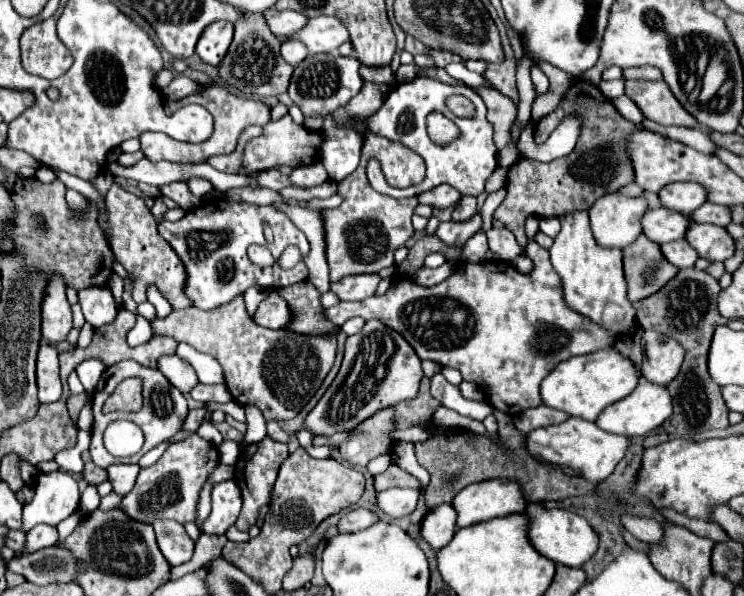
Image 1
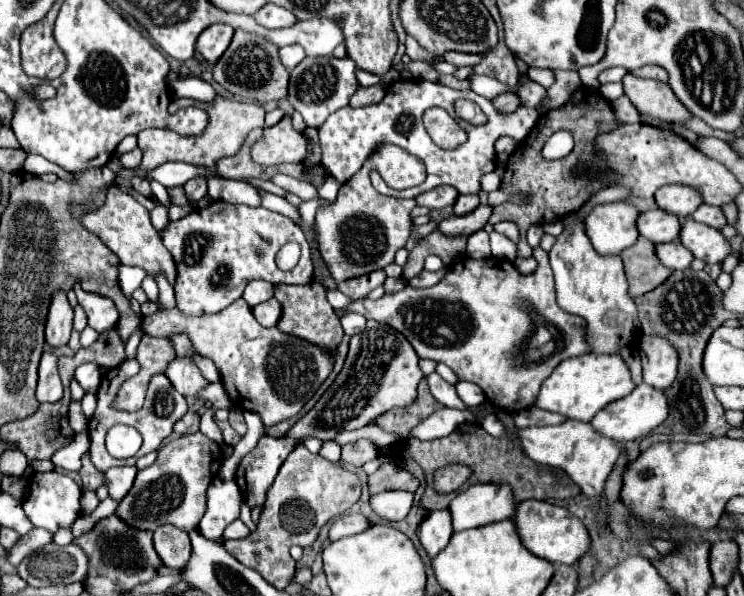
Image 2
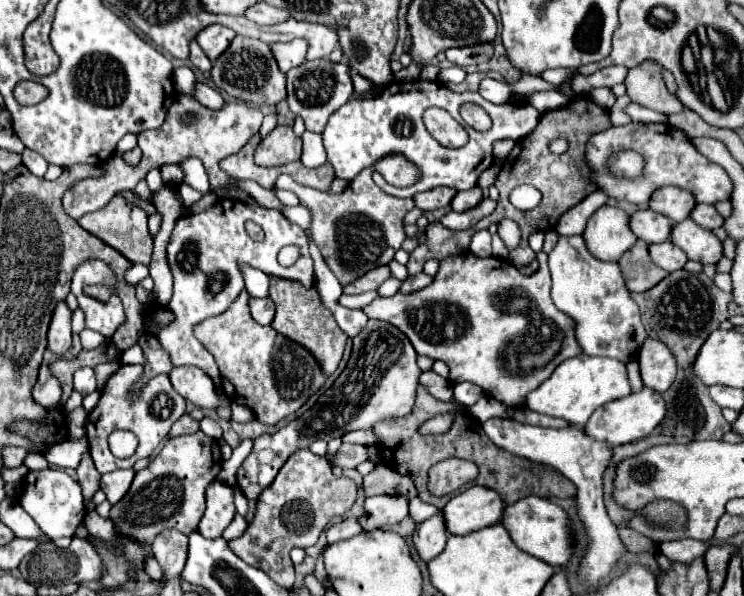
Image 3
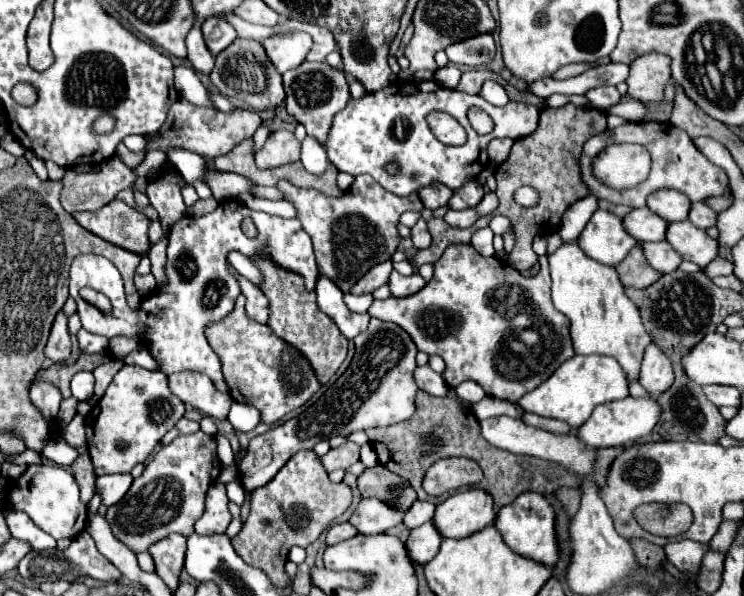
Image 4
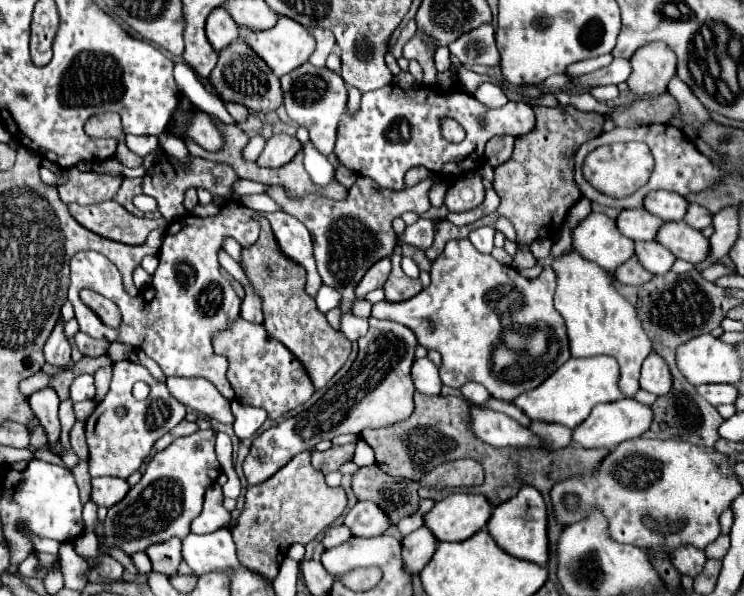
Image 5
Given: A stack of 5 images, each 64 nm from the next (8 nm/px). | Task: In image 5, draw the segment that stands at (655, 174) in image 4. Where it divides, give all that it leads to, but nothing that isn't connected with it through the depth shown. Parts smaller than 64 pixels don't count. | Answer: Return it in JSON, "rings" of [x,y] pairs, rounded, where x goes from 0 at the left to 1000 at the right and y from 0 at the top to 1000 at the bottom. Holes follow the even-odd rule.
{"rings":[[[871,208],[871,211],[858,211],[858,215],[825,215],[823,221],[815,221],[815,225],[806,225],[804,232],[798,235],[790,235],[788,242],[780,245],[780,252],[774,255],[772,262],[774,268],[774,279],[772,279],[772,302],[774,302],[774,312],[780,319],[780,326],[785,332],[790,332],[793,339],[804,339],[809,346],[820,346],[820,349],[831,349],[831,352],[839,352],[839,349],[863,349],[863,336],[871,322],[876,319],[901,319],[901,322],[909,322],[914,329],[922,329],[927,322],[941,322],[941,319],[949,319],[954,315],[957,309],[962,309],[968,299],[970,299],[970,289],[954,272],[954,265],[944,262],[944,255],[935,252],[933,238],[909,211],[901,211],[901,208]],[[847,235],[858,235],[858,238],[866,238],[871,242],[871,248],[876,252],[876,262],[882,268],[882,279],[879,279],[879,292],[874,295],[874,302],[858,319],[852,322],[849,329],[844,332],[817,332],[806,322],[801,322],[782,295],[782,272],[788,265],[790,255],[796,255],[801,245],[809,245],[809,242],[820,242],[820,238],[847,238]]]}

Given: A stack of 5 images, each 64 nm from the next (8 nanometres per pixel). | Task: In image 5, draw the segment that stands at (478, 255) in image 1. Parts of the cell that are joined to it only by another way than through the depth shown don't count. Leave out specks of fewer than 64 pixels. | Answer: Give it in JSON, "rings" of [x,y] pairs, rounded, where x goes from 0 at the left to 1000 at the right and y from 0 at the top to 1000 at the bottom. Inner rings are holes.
{"rings":[[[648,379],[640,383],[629,393],[629,403],[637,409],[637,416],[648,426],[659,426],[664,416],[664,383],[661,379]]]}

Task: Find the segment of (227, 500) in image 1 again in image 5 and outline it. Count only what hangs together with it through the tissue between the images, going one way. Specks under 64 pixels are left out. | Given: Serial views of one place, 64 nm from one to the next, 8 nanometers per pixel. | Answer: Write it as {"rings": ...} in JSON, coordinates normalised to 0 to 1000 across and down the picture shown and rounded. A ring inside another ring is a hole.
{"rings":[[[285,812],[274,832],[274,856],[269,859],[266,869],[258,872],[255,889],[261,896],[280,896],[306,883],[306,876],[309,876],[309,859],[301,856],[298,849],[298,819],[296,812]]]}

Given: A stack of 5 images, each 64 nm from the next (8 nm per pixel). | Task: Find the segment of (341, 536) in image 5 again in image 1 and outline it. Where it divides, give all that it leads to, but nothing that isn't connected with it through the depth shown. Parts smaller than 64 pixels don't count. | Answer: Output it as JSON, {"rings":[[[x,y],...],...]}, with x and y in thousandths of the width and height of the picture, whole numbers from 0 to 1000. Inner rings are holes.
{"rings":[[[476,852],[468,862],[462,862],[454,876],[454,896],[476,896],[484,889],[492,889],[495,883],[500,883],[503,876],[508,876],[505,862],[500,862],[492,852]]]}

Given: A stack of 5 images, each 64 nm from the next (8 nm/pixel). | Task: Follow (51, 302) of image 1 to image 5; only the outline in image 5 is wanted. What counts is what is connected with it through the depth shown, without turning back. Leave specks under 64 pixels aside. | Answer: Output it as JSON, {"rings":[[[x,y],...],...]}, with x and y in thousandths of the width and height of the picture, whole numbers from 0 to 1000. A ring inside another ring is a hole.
{"rings":[[[81,537],[81,544],[75,544],[65,574],[59,577],[59,601],[65,611],[70,611],[75,617],[91,617],[91,611],[94,611],[94,574],[86,564],[83,544],[86,540]]]}

